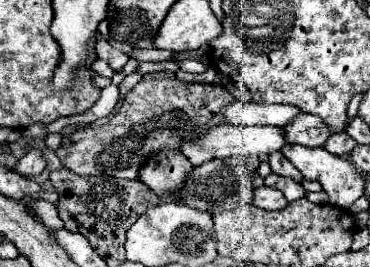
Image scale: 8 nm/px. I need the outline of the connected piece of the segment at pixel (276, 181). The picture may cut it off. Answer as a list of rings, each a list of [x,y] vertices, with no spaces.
[[[269,174],[269,176],[265,178],[265,186],[271,186],[271,188],[277,188],[277,190],[281,190],[289,202],[293,202],[293,200],[299,200],[299,198],[303,198],[303,196],[305,196],[305,188],[303,188],[301,184],[297,184],[295,180],[287,178],[287,176]]]

